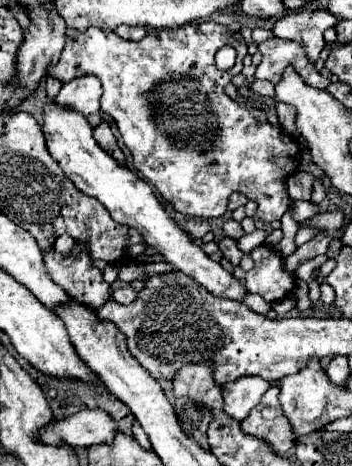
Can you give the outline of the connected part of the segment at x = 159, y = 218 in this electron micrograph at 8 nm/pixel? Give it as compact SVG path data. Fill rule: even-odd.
M50 103L44 111L42 131L46 135L50 155L58 161L66 177L82 193L102 201L116 223L136 229L142 235L142 239L164 257L166 263L174 265L176 269L198 281L210 293L238 301L246 297L248 291L244 289L242 281L234 279L232 273L228 273L218 261L212 261L196 243L192 243L192 239L168 217L162 203L152 193L150 185L136 173L132 173L128 167L118 165L114 159L108 157L108 153L102 151L102 147L92 137L92 127L88 125L86 117L80 117L80 113L70 113L70 109L58 109L58 105Z

